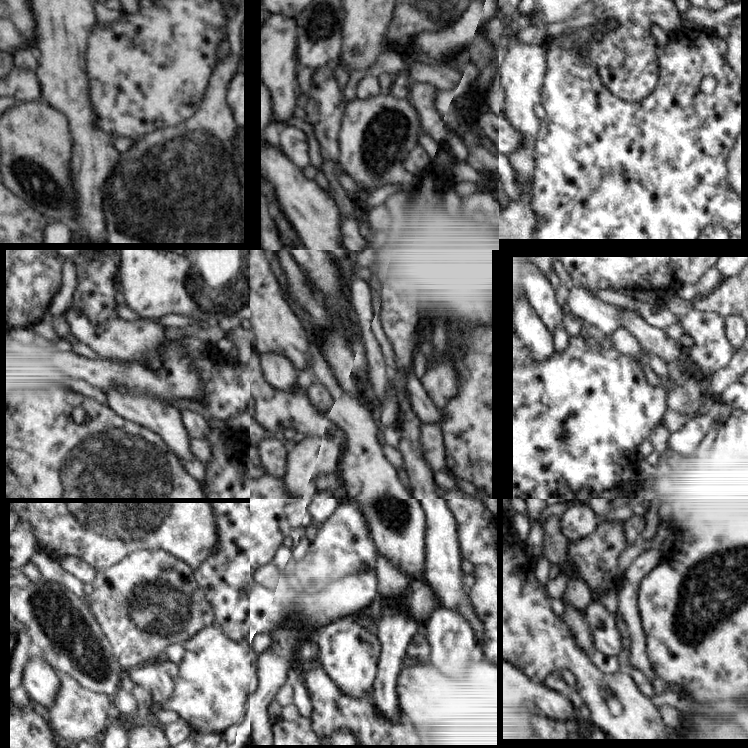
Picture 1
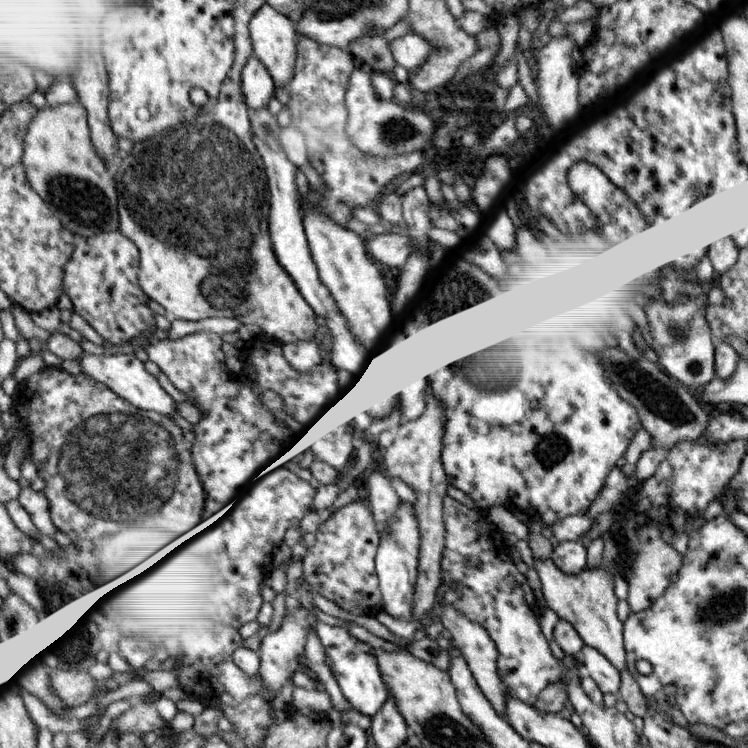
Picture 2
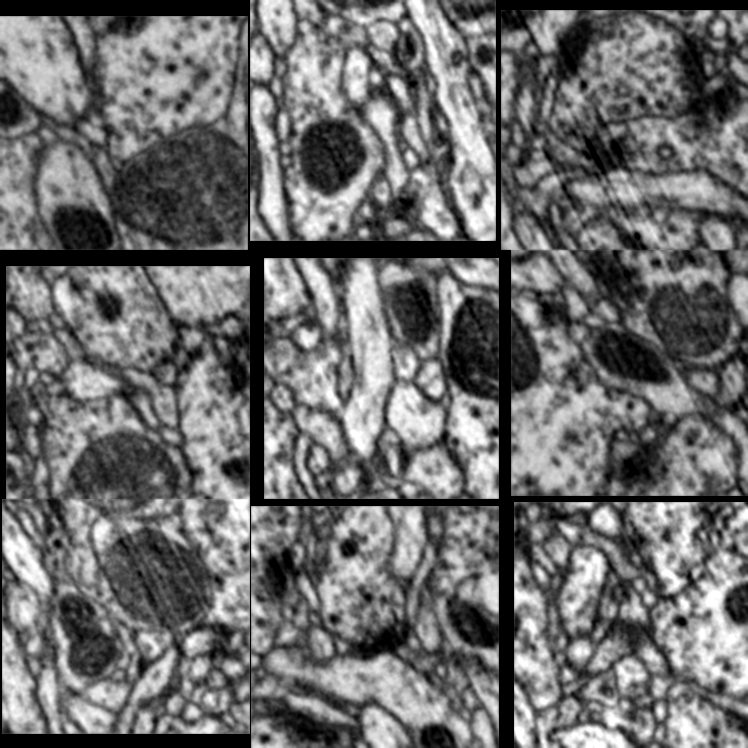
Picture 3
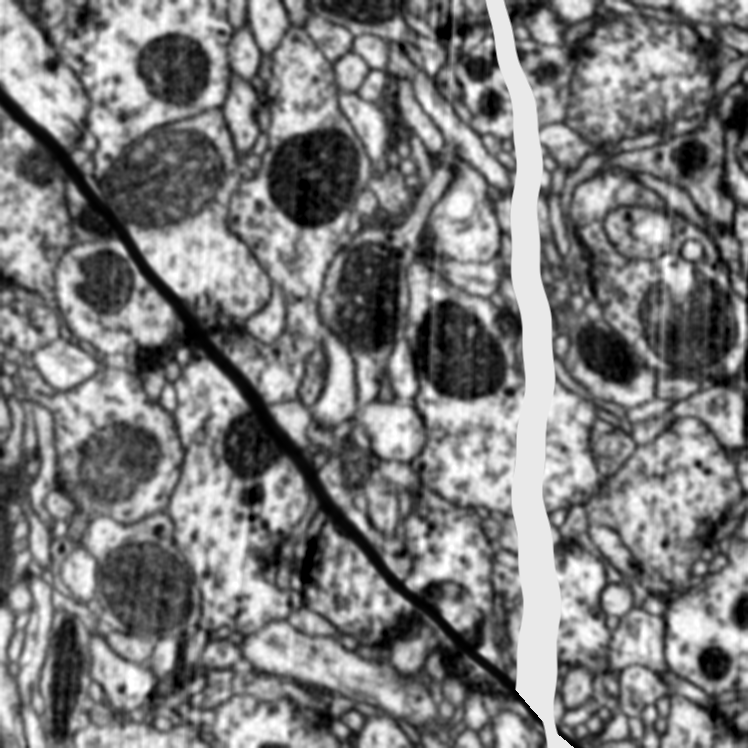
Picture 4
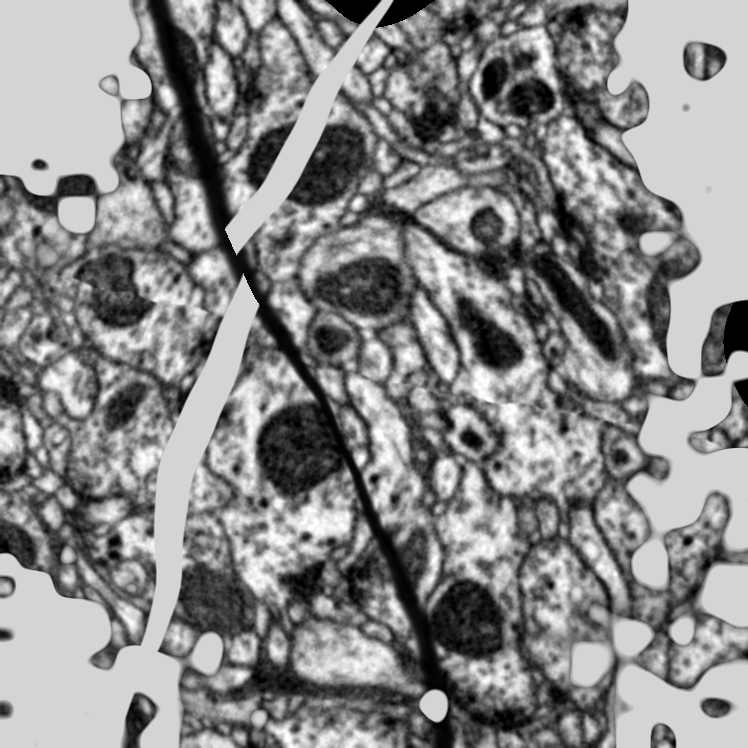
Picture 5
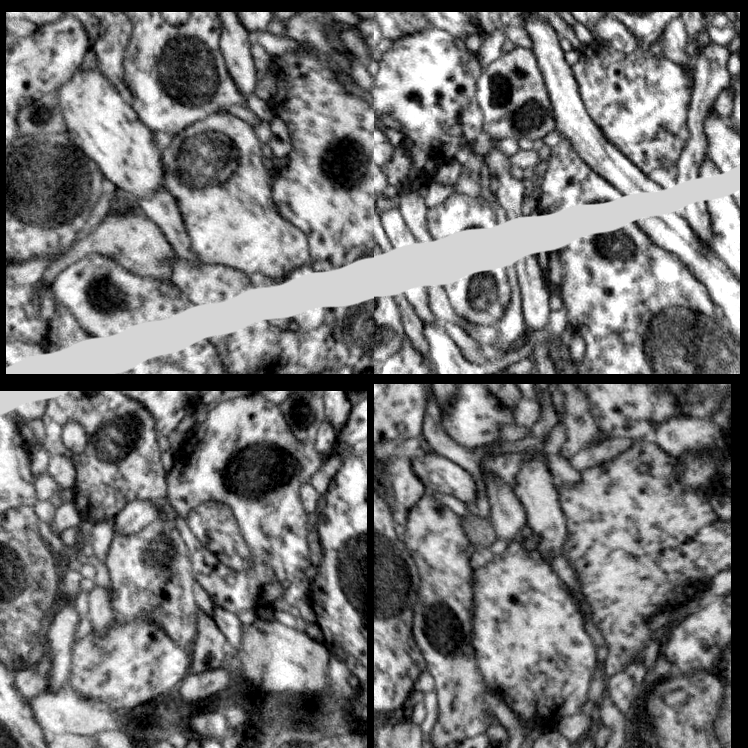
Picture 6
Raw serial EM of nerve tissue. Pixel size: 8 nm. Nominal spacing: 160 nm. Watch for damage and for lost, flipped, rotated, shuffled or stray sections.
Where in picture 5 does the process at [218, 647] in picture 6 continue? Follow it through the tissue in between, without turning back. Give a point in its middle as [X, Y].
[246, 650]

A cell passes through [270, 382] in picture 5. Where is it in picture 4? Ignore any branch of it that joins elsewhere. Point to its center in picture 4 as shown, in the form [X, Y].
[242, 492]

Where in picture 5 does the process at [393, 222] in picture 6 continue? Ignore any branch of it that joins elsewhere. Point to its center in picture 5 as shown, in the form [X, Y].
[548, 445]

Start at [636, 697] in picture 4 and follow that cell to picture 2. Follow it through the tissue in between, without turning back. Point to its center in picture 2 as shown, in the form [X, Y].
[606, 677]

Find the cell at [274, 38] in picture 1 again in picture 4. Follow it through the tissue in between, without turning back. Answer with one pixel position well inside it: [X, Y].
[268, 14]

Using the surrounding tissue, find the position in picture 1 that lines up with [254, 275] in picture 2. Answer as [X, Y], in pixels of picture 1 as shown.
[249, 266]

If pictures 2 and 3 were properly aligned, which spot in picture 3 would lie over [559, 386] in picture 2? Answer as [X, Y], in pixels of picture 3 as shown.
[571, 378]

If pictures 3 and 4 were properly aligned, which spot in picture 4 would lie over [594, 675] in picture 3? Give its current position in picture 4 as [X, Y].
[588, 680]

